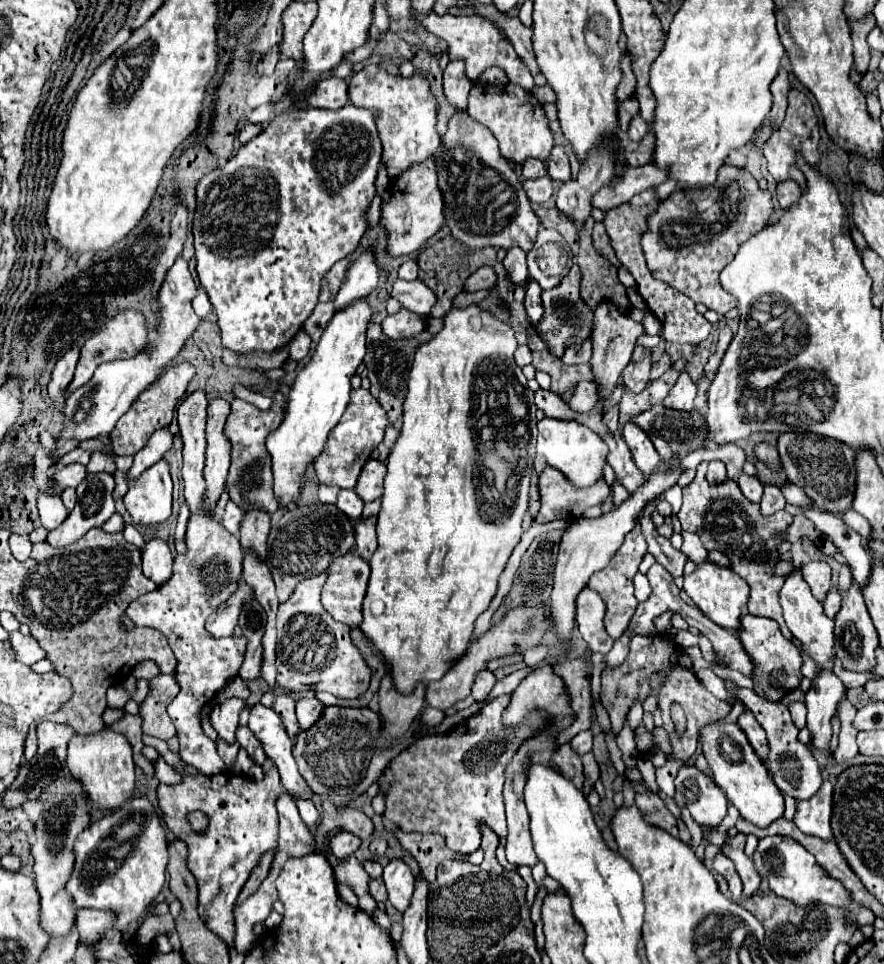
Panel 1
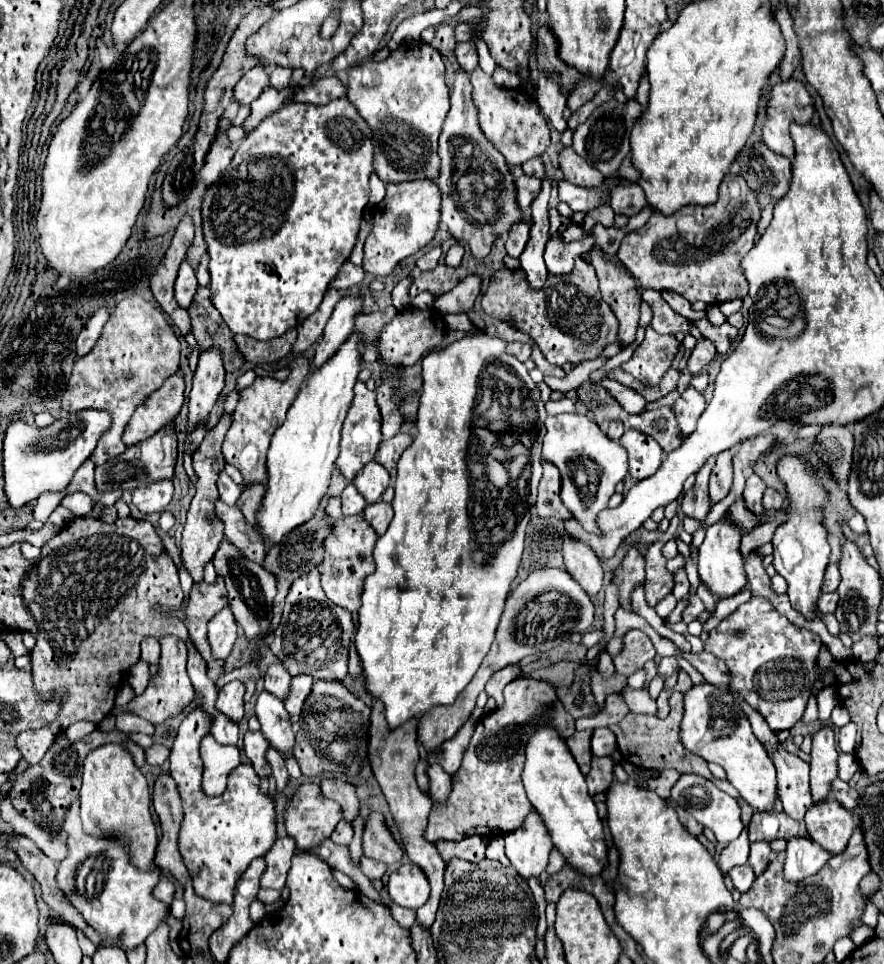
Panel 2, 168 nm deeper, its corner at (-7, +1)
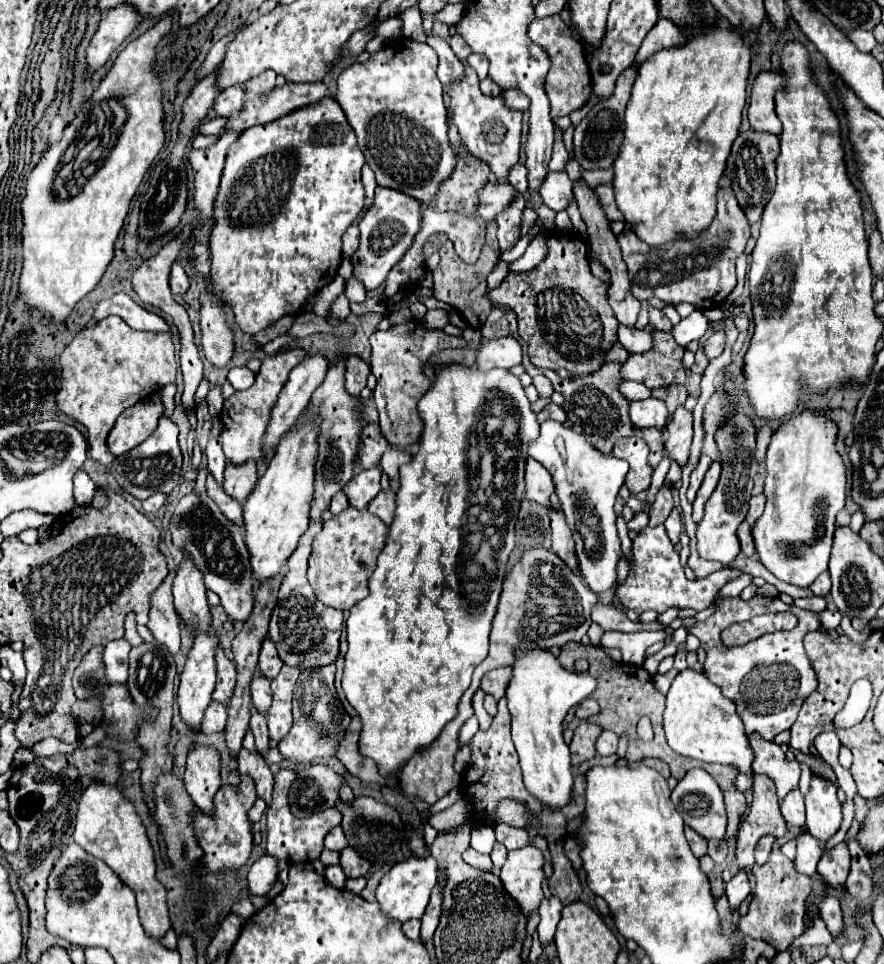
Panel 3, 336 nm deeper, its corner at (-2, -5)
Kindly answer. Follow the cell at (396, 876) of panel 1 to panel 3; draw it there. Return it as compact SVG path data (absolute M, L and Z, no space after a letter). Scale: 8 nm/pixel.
M433 857L419 861L401 861L383 875L377 887L377 901L383 913L387 913L391 919L397 919L401 923L407 919L421 919L435 883L437 883L437 863Z

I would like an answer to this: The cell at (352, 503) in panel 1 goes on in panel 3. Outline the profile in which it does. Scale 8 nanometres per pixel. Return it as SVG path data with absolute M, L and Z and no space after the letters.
M339 491L339 493L331 499L331 505L329 505L329 509L331 509L333 515L343 513L347 507L349 507L349 499L347 499L347 495L345 495L343 491Z

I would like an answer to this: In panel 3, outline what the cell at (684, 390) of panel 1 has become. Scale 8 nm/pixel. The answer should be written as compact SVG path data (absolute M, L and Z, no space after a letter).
M679 405L663 431L665 451L669 453L671 459L685 465L689 457L691 439L693 439L693 417L683 405Z

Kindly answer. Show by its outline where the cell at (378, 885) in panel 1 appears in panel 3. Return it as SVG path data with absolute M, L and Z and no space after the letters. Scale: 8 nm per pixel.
M351 847L341 851L341 863L339 865L343 867L347 877L361 877L361 875L367 875L371 869L371 863L367 863L367 859L357 855L357 851L353 851Z

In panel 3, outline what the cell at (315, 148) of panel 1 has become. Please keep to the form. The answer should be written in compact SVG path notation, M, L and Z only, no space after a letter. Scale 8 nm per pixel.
M323 97L315 105L301 107L285 117L279 117L277 121L271 121L267 125L255 125L243 131L243 135L235 141L235 145L229 147L227 163L223 169L219 193L215 197L213 215L211 215L211 237L209 237L209 249L211 249L211 293L221 301L223 307L231 307L235 315L235 323L243 333L255 335L267 327L271 327L275 321L279 321L285 315L299 315L303 313L303 307L307 305L309 297L321 291L325 285L329 285L339 269L341 263L341 237L351 227L351 223L357 219L359 211L363 209L363 185L361 185L361 167L365 165L365 157L357 145L357 137L353 127L347 123L343 109L333 97Z

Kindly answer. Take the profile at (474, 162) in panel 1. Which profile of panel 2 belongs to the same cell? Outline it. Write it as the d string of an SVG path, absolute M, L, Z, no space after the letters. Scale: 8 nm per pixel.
M464 69L456 71L454 89L450 93L450 113L446 117L438 155L442 159L440 177L436 185L442 193L442 217L440 223L448 227L450 235L470 245L474 257L486 257L490 253L494 237L506 233L512 223L522 219L522 211L516 205L514 177L498 149L494 149L478 125L478 111L472 103L470 75Z

